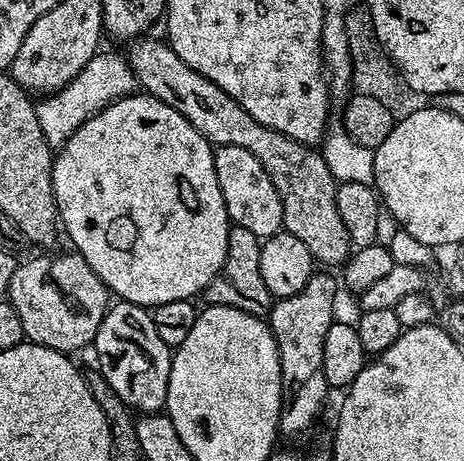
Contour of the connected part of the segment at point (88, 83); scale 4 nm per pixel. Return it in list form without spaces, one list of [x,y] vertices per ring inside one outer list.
[[[99,51],[92,59],[88,59],[88,63],[84,63],[84,71],[80,71],[76,79],[72,79],[63,89],[45,94],[35,104],[34,110],[40,119],[40,131],[44,131],[44,139],[48,139],[52,147],[61,147],[84,122],[92,119],[92,115],[104,111],[104,107],[121,97],[131,96],[135,89],[134,72],[130,69],[129,60],[125,56],[117,57],[114,53]]]

